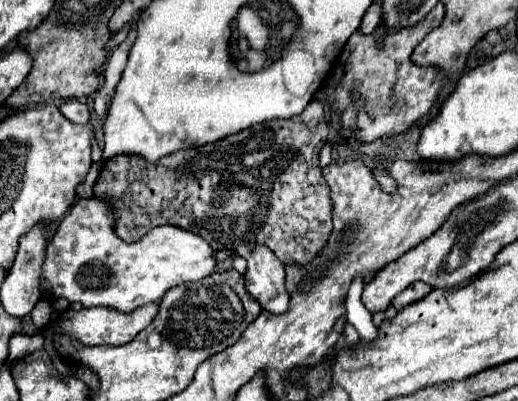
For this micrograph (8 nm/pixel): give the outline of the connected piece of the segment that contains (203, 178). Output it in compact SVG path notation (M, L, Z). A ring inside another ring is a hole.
M310 101L308 107L290 119L272 119L260 125L242 129L218 143L184 149L146 165L140 157L118 155L104 163L92 191L94 197L106 201L116 215L114 231L126 241L134 243L152 227L174 225L200 235L214 249L226 249L240 243L266 245L284 265L310 263L328 243L330 223L330 191L326 187L322 167L318 163L320 149L328 137L328 125L322 101ZM222 217L234 217L234 225L210 225Z

